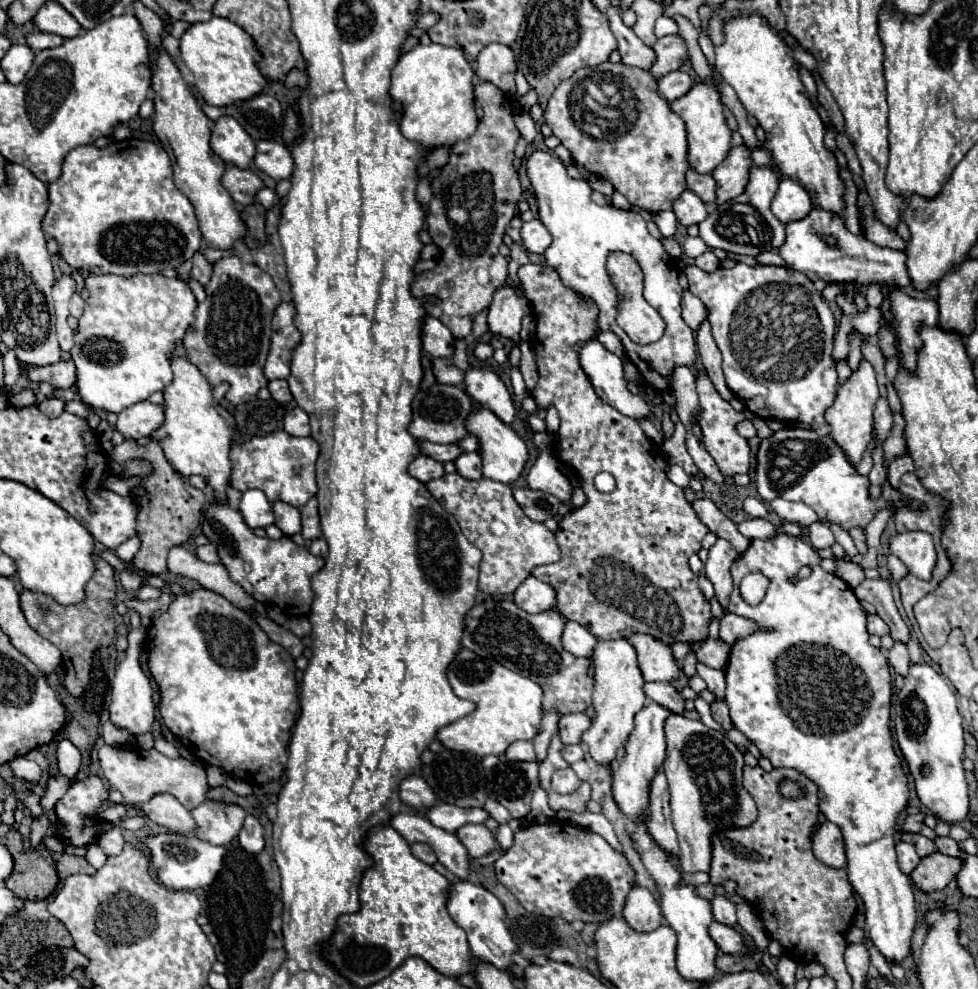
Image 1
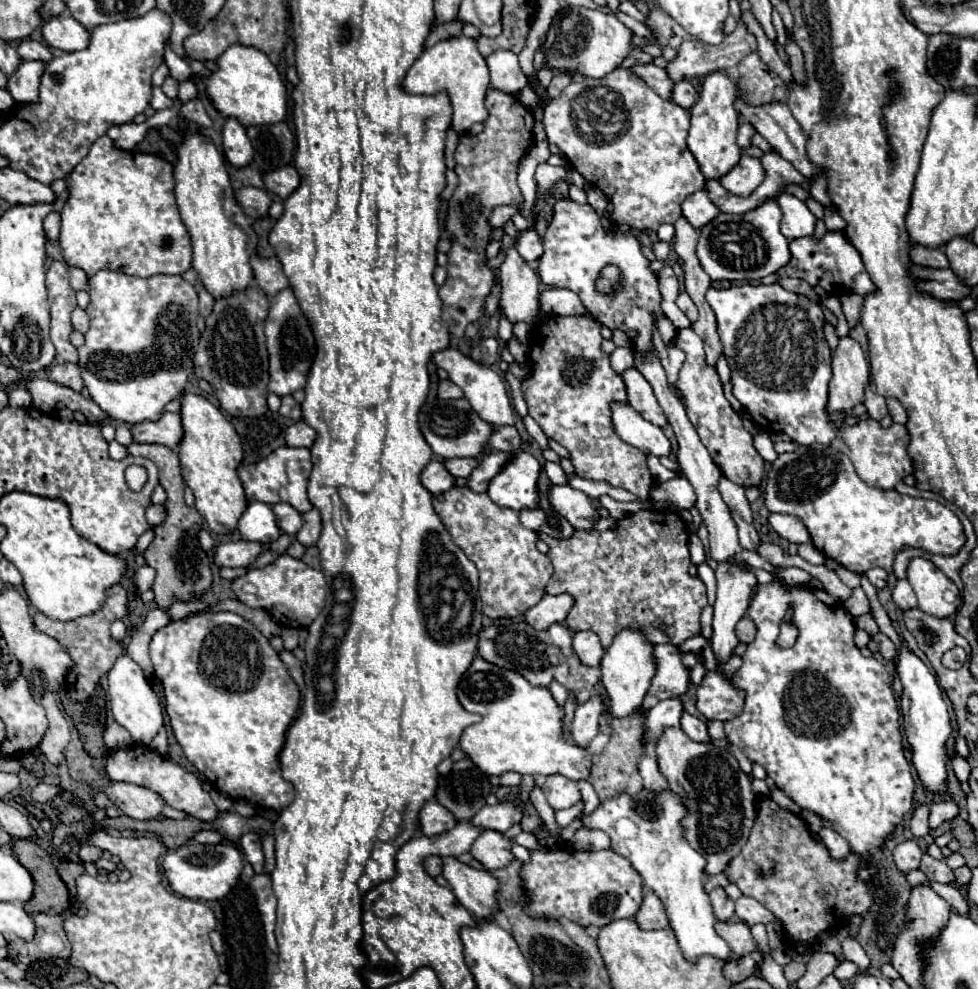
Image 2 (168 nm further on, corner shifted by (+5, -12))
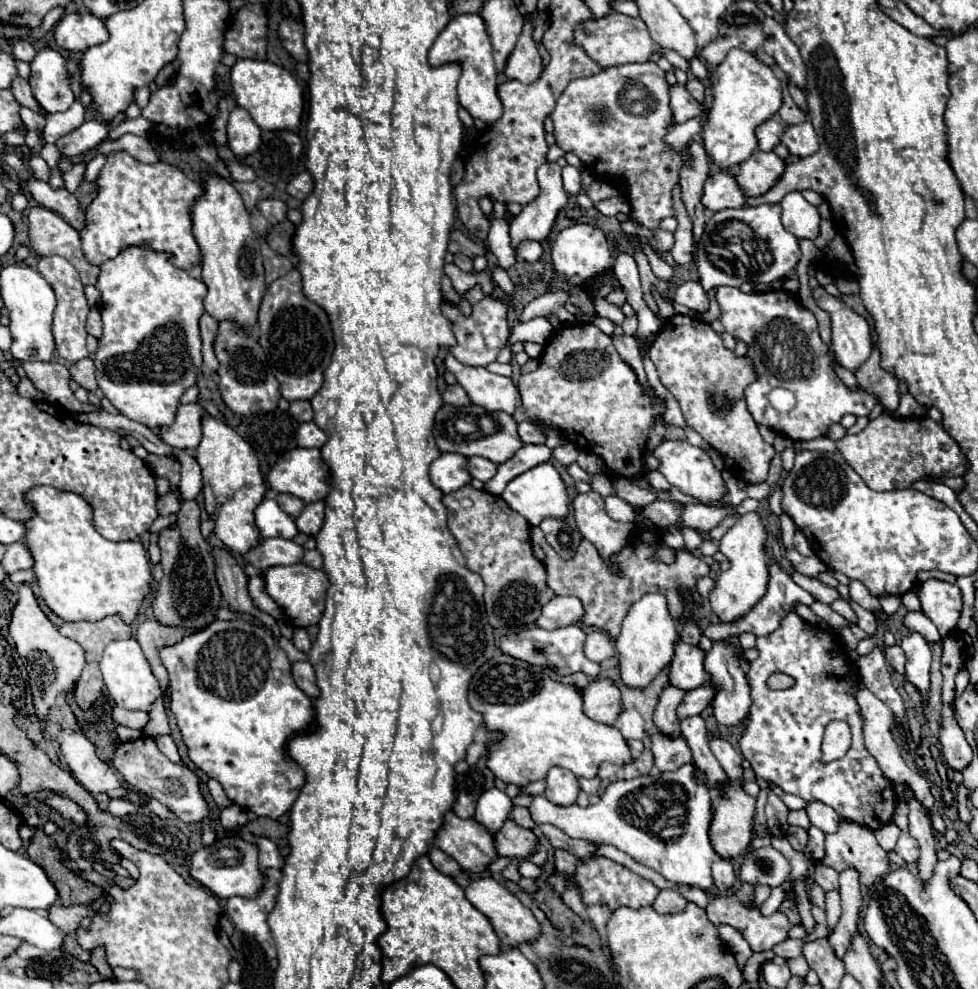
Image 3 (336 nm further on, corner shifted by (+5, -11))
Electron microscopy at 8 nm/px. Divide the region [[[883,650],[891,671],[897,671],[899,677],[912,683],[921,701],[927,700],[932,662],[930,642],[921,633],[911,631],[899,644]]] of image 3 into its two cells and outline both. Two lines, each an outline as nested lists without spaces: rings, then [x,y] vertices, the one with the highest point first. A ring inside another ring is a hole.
[[[911,631],[899,644],[906,656],[906,673],[903,679],[915,686],[921,701],[927,700],[932,662],[930,642],[927,642],[921,633]]]
[[[900,644],[893,645],[891,647],[883,648],[885,654],[885,660],[890,665],[891,671],[899,673],[899,677],[903,678],[906,673],[905,662],[906,656]]]

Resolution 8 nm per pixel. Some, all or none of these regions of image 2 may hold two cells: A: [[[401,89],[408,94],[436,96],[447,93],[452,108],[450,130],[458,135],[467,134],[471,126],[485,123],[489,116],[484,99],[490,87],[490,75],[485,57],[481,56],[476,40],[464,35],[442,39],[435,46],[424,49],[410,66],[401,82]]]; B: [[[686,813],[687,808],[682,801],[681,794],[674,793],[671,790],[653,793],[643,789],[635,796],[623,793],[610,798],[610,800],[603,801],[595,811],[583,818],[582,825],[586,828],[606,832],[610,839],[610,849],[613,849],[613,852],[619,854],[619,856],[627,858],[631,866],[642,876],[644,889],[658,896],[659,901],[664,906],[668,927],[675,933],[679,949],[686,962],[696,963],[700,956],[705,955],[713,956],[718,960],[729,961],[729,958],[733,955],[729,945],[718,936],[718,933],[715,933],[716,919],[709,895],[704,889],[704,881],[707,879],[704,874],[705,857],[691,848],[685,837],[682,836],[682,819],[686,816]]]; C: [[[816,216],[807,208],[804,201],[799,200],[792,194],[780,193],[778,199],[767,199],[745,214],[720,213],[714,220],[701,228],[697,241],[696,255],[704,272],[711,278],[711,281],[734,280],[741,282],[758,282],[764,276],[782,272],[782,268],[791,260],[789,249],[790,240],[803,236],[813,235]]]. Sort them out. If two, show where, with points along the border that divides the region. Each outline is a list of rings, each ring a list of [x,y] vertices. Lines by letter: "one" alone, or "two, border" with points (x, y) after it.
A: one
B: one
C: two, border (776, 199), (776, 204), (781, 212), (779, 230), (789, 240)

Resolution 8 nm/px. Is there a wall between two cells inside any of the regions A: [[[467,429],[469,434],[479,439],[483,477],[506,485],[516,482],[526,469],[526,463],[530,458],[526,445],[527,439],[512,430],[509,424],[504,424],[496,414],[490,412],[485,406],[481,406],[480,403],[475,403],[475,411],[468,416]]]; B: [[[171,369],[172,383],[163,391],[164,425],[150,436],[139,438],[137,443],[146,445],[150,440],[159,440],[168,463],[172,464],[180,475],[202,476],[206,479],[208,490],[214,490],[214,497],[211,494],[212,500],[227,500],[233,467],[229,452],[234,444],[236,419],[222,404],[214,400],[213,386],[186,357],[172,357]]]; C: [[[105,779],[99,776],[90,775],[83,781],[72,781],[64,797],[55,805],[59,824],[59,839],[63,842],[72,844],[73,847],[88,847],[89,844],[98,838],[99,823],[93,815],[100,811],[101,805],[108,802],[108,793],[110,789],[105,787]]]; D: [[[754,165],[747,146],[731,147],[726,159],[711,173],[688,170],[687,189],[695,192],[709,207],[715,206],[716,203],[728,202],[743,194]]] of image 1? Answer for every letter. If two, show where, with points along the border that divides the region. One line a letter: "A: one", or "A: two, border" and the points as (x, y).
A: one
B: one
C: one
D: two, border (711, 173), (718, 186), (717, 202)

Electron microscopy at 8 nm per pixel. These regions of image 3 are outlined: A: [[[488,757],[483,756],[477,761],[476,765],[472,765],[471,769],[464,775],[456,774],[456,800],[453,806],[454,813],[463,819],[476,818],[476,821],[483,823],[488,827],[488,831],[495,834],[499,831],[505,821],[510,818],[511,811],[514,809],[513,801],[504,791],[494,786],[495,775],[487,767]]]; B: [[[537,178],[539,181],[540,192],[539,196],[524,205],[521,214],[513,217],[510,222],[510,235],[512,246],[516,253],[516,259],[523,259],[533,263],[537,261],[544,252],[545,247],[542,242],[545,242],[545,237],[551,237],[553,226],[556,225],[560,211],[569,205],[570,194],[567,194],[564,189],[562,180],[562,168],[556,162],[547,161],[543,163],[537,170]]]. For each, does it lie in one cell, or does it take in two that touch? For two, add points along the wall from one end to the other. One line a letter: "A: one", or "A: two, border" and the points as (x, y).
A: two, border (493, 786), (487, 788), (478, 797), (475, 805), (475, 816)
B: two, border (542, 241), (539, 239), (524, 239), (514, 248)

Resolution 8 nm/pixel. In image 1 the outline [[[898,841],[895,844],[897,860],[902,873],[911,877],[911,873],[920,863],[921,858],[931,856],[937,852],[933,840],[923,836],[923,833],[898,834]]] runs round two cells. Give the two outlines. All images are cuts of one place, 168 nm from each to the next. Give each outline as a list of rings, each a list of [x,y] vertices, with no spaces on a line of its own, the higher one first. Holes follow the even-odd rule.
[[[903,833],[898,834],[897,836],[899,841],[907,841],[913,844],[916,847],[916,852],[921,858],[925,856],[931,856],[937,852],[936,844],[933,840],[923,836],[923,833]]]
[[[898,840],[897,844],[895,844],[895,850],[897,852],[900,870],[902,870],[902,873],[911,877],[911,873],[920,863],[920,856],[916,852],[916,847],[910,842]]]

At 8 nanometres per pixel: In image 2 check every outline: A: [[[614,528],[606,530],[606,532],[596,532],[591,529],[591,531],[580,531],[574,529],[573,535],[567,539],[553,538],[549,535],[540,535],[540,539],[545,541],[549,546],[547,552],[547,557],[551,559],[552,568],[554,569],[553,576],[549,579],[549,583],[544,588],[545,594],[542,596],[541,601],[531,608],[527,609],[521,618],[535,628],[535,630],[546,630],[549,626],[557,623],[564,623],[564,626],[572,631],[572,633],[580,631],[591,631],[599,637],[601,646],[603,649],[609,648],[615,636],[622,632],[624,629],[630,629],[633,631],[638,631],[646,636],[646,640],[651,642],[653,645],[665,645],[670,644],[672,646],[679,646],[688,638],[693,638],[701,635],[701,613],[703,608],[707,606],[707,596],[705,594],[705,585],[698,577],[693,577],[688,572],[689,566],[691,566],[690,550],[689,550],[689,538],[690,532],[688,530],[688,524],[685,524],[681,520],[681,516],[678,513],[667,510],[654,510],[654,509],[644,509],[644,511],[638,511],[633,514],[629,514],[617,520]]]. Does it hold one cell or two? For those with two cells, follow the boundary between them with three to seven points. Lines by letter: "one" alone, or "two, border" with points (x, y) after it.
A: two, border (545, 593), (557, 594), (564, 592), (572, 599), (572, 605), (563, 620), (564, 622)

